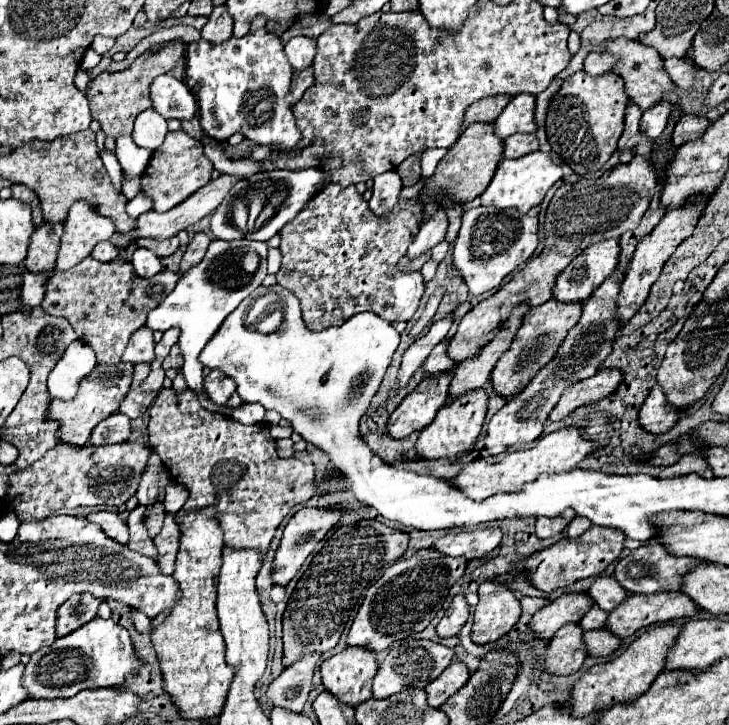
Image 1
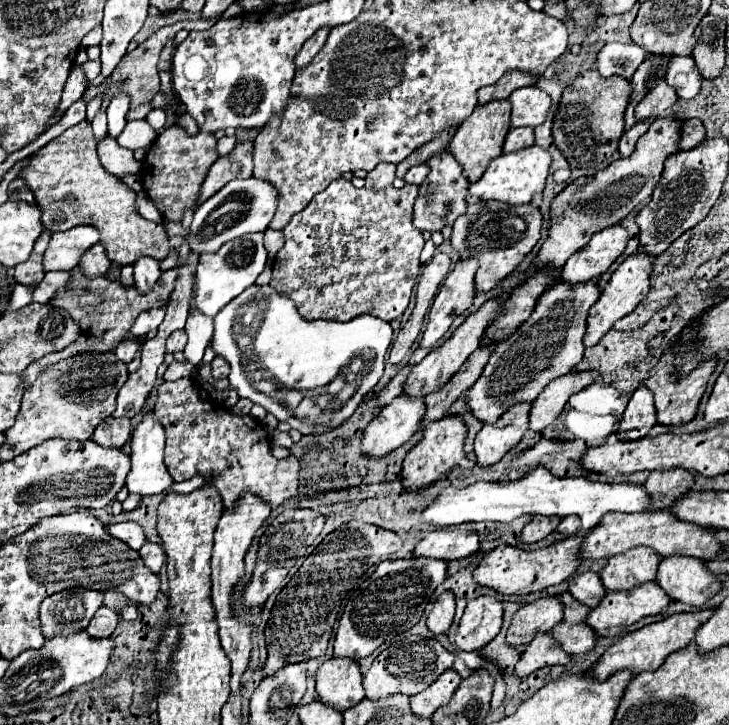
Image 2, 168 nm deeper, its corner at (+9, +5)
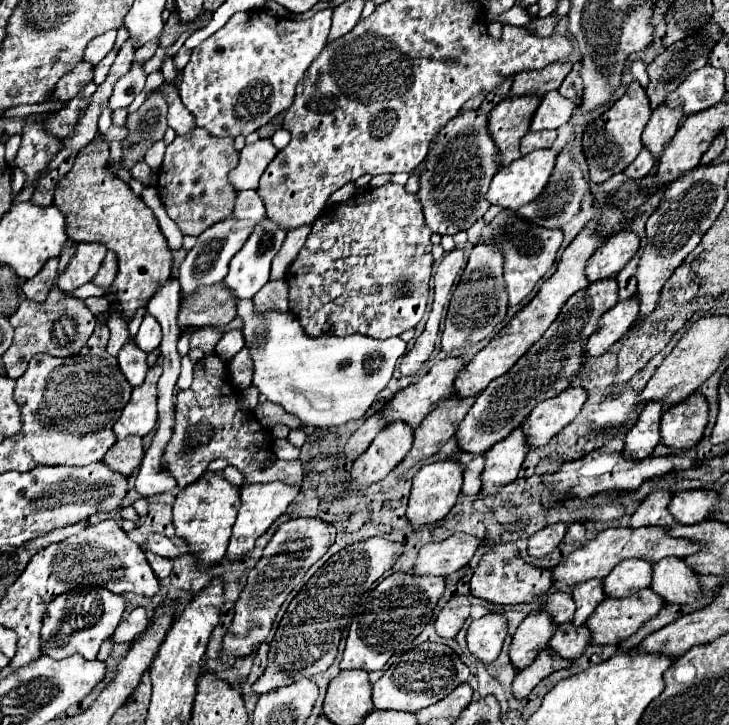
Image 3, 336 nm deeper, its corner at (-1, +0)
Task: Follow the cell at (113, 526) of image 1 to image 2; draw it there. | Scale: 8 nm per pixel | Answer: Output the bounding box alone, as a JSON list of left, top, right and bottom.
[106,523,146,549]

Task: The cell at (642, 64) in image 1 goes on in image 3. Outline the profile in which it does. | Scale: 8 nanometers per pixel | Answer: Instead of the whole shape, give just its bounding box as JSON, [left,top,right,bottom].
[642,104,682,160]

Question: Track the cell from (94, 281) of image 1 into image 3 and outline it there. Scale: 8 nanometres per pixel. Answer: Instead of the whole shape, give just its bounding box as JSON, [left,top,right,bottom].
[178,284,238,326]

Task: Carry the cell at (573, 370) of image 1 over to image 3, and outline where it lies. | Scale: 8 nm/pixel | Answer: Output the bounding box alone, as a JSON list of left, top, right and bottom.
[482,428,528,496]

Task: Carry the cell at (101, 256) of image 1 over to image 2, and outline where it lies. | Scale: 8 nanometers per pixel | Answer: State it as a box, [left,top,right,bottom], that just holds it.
[80,243,110,277]

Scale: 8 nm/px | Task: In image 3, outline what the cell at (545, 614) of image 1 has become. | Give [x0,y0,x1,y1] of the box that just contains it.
[510,612,556,670]

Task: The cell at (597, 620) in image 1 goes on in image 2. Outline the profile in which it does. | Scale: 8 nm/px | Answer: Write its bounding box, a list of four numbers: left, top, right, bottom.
[560,591,590,623]

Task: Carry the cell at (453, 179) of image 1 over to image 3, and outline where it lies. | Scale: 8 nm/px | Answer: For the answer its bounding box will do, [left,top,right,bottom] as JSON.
[490,96,540,166]

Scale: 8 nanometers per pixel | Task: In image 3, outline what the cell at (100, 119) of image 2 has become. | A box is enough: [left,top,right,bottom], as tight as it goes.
[110,64,146,110]

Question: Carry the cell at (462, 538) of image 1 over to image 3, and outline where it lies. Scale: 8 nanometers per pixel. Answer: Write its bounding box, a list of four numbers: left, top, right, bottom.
[412,532,478,576]

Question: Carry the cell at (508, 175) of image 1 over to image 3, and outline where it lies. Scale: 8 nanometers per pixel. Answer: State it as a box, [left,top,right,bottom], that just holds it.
[486,148,556,210]

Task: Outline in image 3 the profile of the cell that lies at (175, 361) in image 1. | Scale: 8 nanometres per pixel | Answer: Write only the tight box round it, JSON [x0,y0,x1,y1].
[190,328,222,352]

